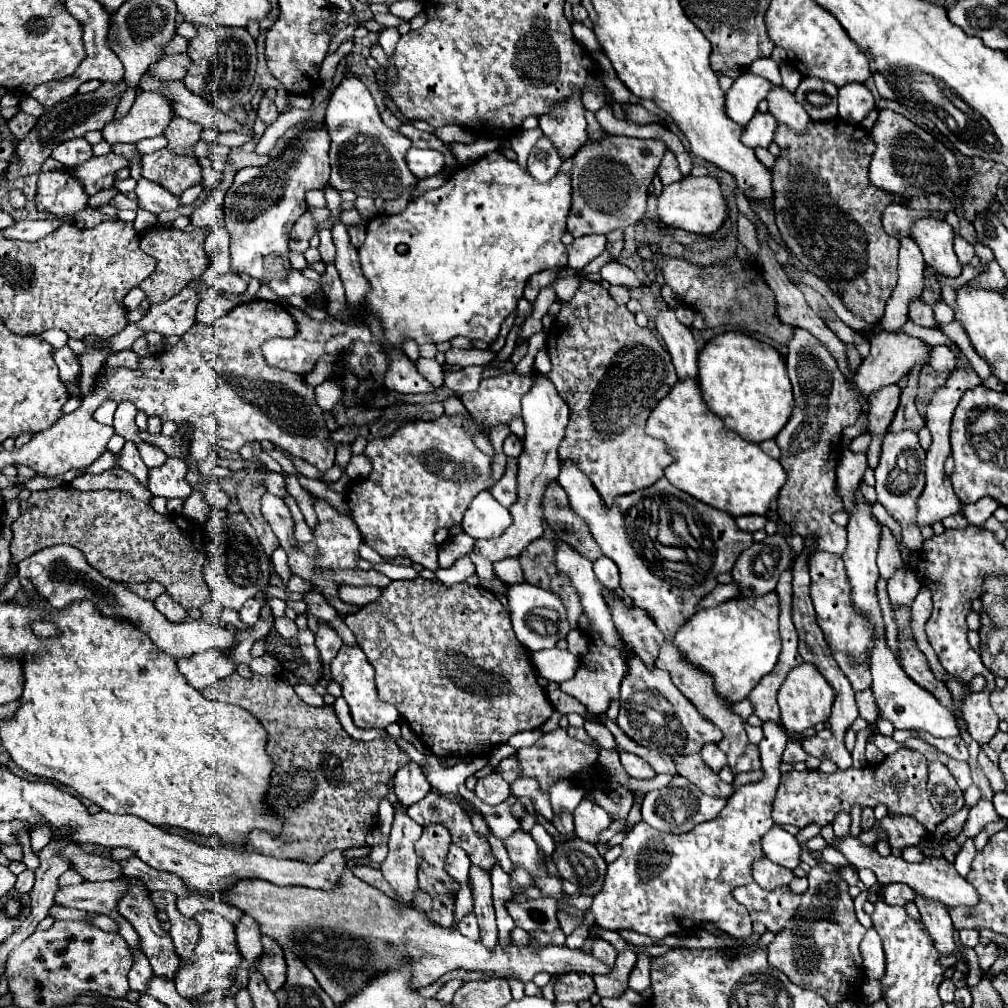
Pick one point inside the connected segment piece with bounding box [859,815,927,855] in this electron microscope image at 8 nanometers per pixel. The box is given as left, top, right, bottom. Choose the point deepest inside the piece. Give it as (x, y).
(902, 831)

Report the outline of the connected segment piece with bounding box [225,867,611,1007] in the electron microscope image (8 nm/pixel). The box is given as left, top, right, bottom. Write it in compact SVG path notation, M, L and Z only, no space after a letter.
M345 867L345 873L339 879L339 887L331 891L323 889L311 889L311 887L277 887L265 879L253 879L253 881L241 881L237 883L225 897L227 903L243 909L245 913L253 915L261 927L261 933L267 937L273 937L281 947L287 947L293 951L315 975L323 991L333 999L337 1007L343 1005L345 999L349 999L353 993L357 993L365 981L379 971L387 971L395 965L395 957L407 955L413 959L413 985L417 987L427 987L435 983L441 975L451 973L455 969L465 969L465 971L483 971L483 973L499 973L501 977L513 977L523 983L531 981L537 973L547 971L551 975L561 975L561 973L601 973L609 975L611 969L593 953L585 953L583 949L569 949L567 945L537 945L531 947L531 943L519 947L515 943L509 943L503 947L497 943L493 949L489 949L481 939L479 941L469 941L465 935L461 935L455 929L441 927L433 919L427 917L427 913L417 911L415 907L401 907L395 899L387 897L379 889L367 885L365 881L357 879L349 867Z

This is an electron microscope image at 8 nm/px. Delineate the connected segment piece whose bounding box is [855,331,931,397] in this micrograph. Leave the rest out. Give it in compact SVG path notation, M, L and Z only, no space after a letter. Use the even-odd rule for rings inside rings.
M881 331L871 339L871 351L869 355L863 359L863 363L857 369L857 387L861 389L861 393L867 397L869 393L893 385L897 383L903 375L907 375L917 363L927 365L931 357L931 347L923 341L919 341L917 337L909 337L905 333L889 333L889 331Z

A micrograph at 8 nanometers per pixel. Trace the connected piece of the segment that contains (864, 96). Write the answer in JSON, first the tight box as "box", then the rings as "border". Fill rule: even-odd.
{"box":[839,83,873,125],"border":[[[849,83],[839,89],[839,117],[843,121],[859,125],[873,109],[873,95],[863,83]]]}

